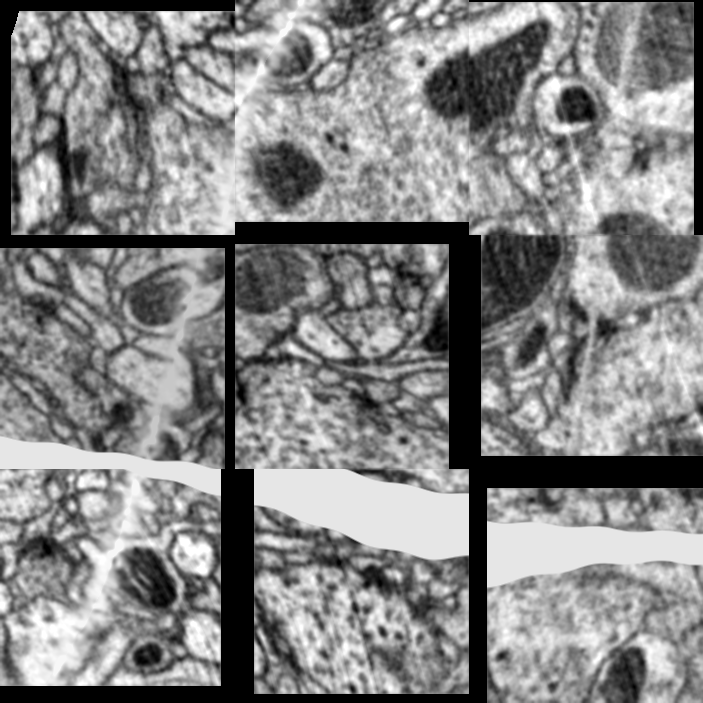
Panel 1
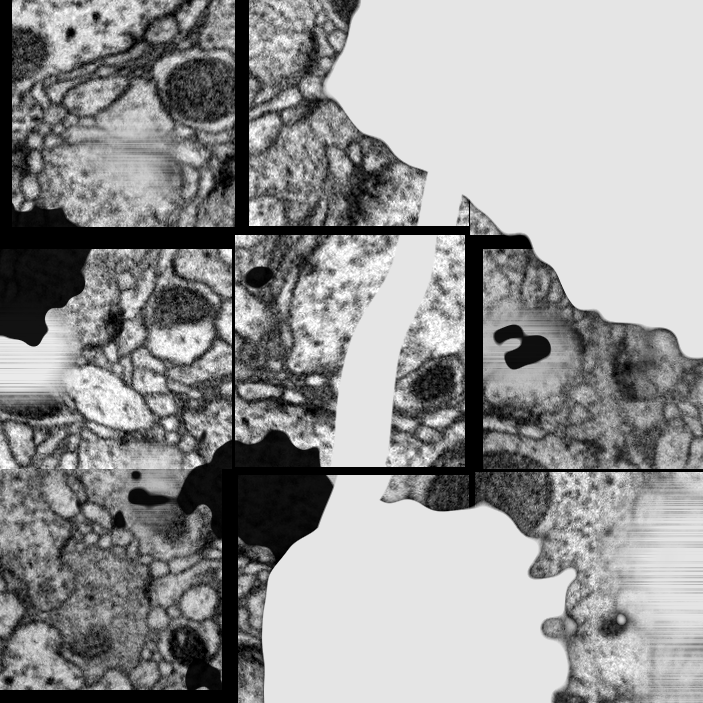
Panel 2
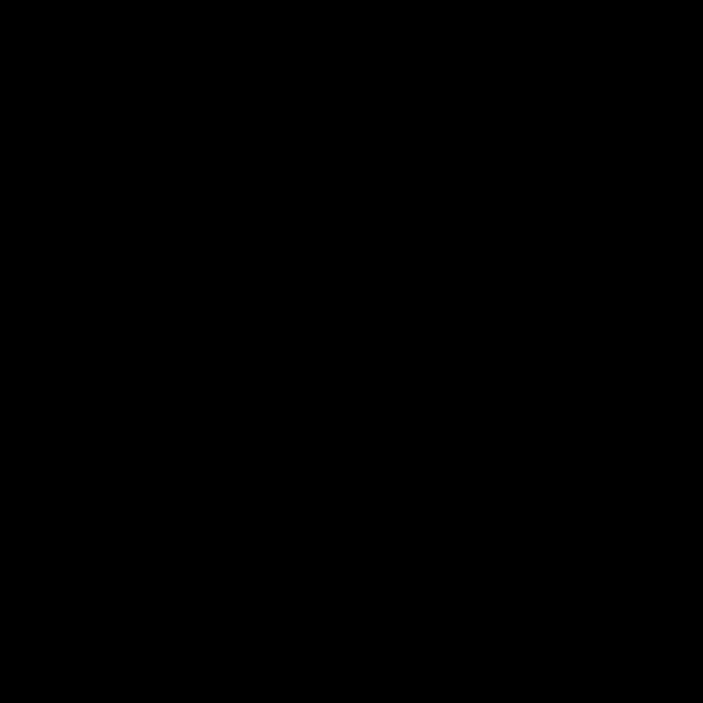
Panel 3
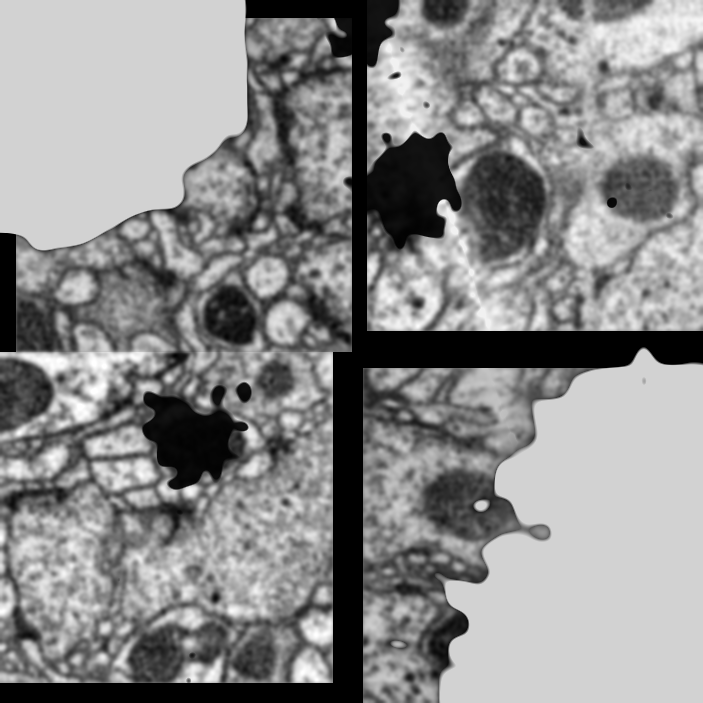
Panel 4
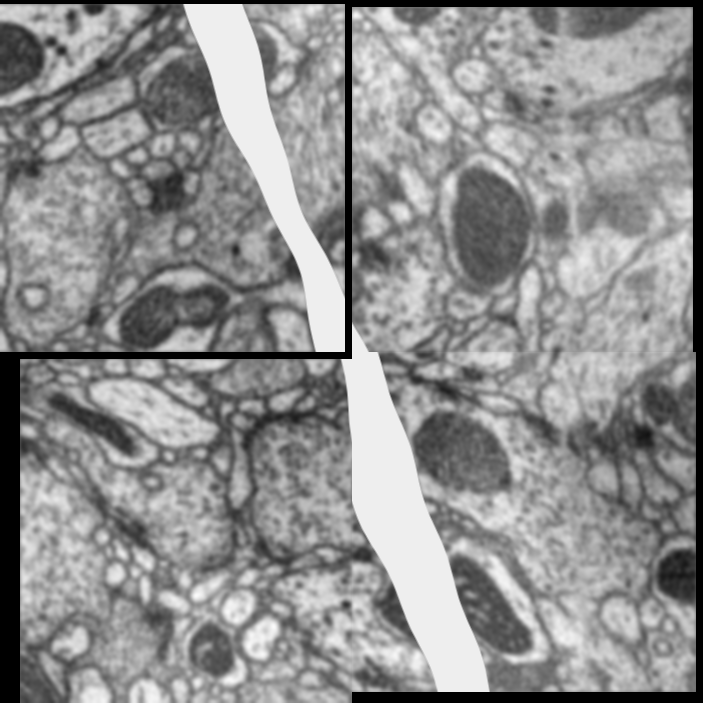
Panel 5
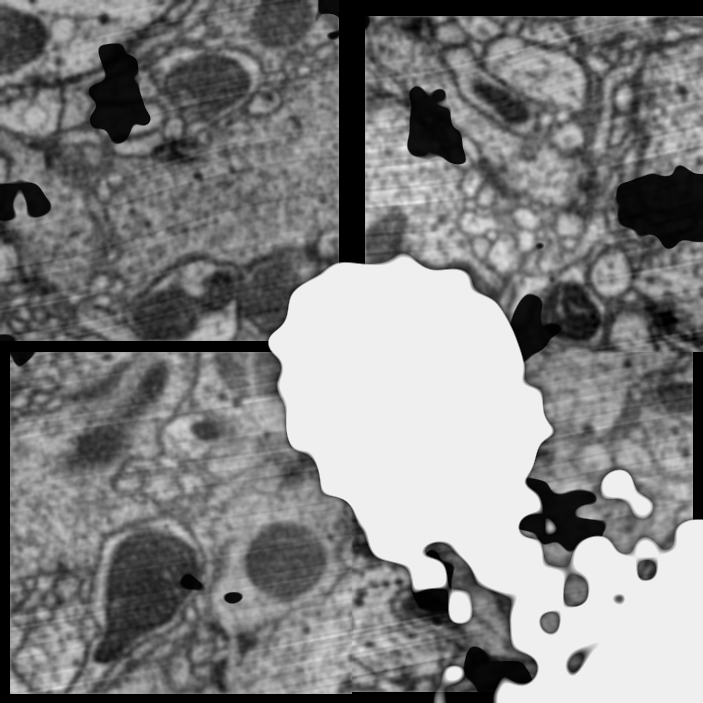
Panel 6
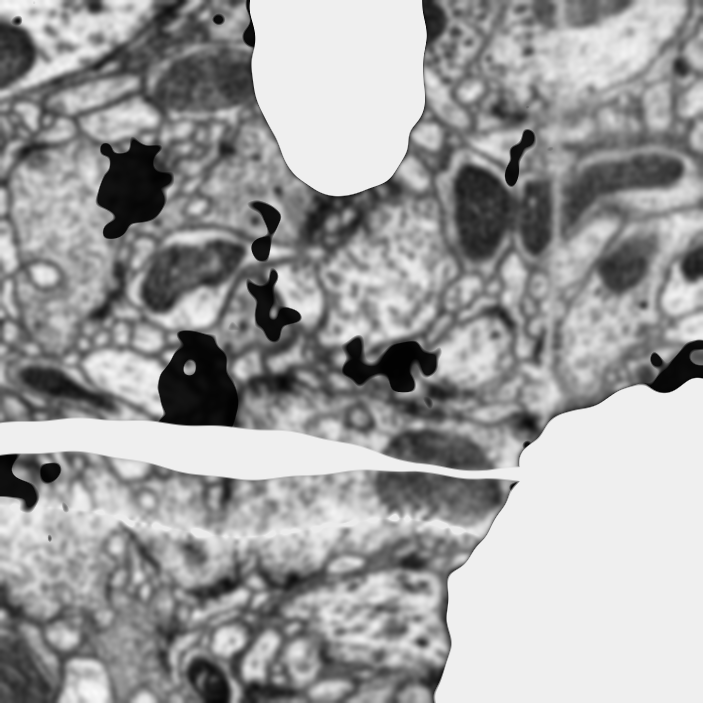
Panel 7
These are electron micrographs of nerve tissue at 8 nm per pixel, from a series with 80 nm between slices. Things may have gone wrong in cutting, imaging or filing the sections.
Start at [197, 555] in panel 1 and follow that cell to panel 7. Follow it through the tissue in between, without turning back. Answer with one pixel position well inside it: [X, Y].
[228, 640]

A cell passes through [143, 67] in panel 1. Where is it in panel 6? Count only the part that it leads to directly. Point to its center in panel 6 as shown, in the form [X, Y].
[77, 103]

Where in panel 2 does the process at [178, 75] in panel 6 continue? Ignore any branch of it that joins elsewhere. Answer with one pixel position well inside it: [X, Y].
[205, 89]

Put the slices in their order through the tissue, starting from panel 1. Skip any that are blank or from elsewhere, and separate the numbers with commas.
1, 6, 4, 5, 7, 2

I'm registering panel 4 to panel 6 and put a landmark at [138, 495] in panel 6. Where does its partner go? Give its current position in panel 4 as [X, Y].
[482, 125]

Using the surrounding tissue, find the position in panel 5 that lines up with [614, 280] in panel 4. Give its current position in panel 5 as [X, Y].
[595, 313]

